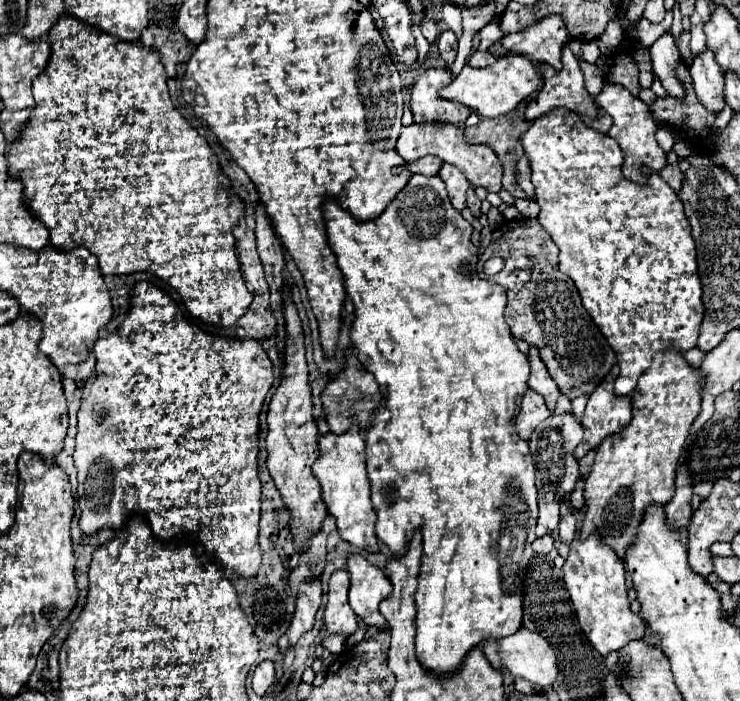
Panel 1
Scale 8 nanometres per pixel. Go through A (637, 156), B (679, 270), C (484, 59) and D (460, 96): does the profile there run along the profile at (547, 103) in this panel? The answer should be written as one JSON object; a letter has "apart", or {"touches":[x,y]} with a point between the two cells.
{"A":{"touches":[597,104]},"B":{"touches":[547,112]},"C":"apart","D":{"touches":[539,88]}}

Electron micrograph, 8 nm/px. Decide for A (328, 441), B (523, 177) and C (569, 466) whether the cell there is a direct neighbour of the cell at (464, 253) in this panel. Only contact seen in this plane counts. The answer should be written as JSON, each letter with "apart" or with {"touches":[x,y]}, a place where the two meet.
{"A":{"touches":[369,486]},"B":"apart","C":{"touches":[536,487]}}

